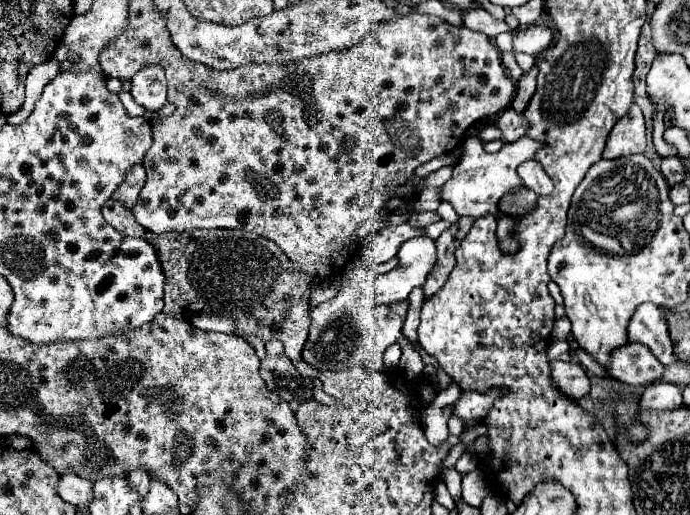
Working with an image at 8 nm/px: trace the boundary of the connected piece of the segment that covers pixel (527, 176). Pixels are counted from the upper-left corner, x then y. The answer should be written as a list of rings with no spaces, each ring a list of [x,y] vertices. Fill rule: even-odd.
[[[527,161],[519,167],[519,177],[525,181],[529,189],[533,189],[537,195],[551,195],[553,181],[547,177],[543,167],[537,161]]]

